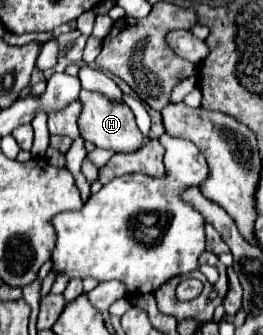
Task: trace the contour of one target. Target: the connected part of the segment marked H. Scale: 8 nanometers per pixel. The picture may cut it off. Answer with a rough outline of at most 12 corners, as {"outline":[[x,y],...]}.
{"outline":[[82,89],[80,135],[130,153],[144,143],[128,105]]}

